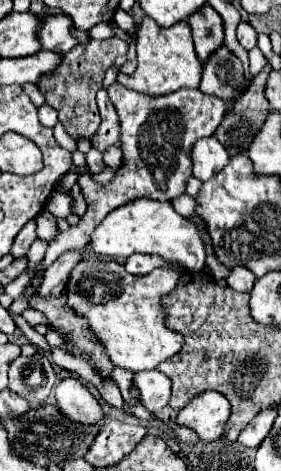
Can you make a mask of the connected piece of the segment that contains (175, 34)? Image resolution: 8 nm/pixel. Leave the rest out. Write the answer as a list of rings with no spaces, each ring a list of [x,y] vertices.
[[[144,17],[142,23],[136,27],[136,39],[138,39],[136,71],[132,75],[118,73],[118,81],[124,87],[146,95],[166,95],[182,87],[198,87],[202,61],[196,57],[188,21],[178,21],[176,25],[172,25],[172,29],[164,29],[156,25],[156,21],[152,21],[150,17]]]

